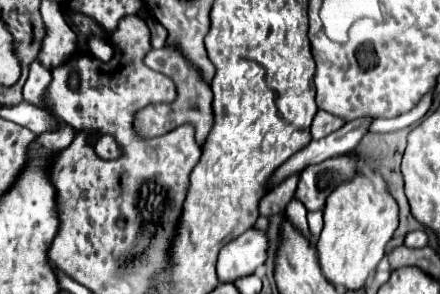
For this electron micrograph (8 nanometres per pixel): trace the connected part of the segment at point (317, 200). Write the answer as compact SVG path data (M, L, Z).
M348 155L332 157L322 163L310 165L300 173L296 199L304 203L308 211L322 211L326 197L348 177L358 171L356 161Z

